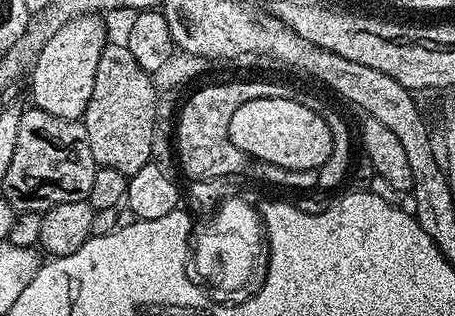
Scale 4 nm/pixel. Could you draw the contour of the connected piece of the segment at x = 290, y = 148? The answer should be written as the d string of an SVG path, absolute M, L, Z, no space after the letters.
M252 96L229 119L229 139L256 162L277 164L289 169L318 170L333 149L334 137L330 135L332 122L326 121L315 109L302 105L299 99L265 98Z

